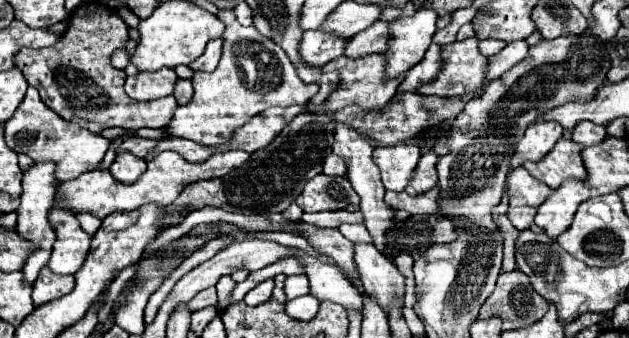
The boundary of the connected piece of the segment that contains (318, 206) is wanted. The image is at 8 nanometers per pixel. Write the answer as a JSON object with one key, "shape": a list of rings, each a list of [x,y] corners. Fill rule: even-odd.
{"shape":[[[317,174],[297,196],[297,204],[303,208],[303,212],[341,210],[349,204],[359,204],[359,196],[345,176]]]}

